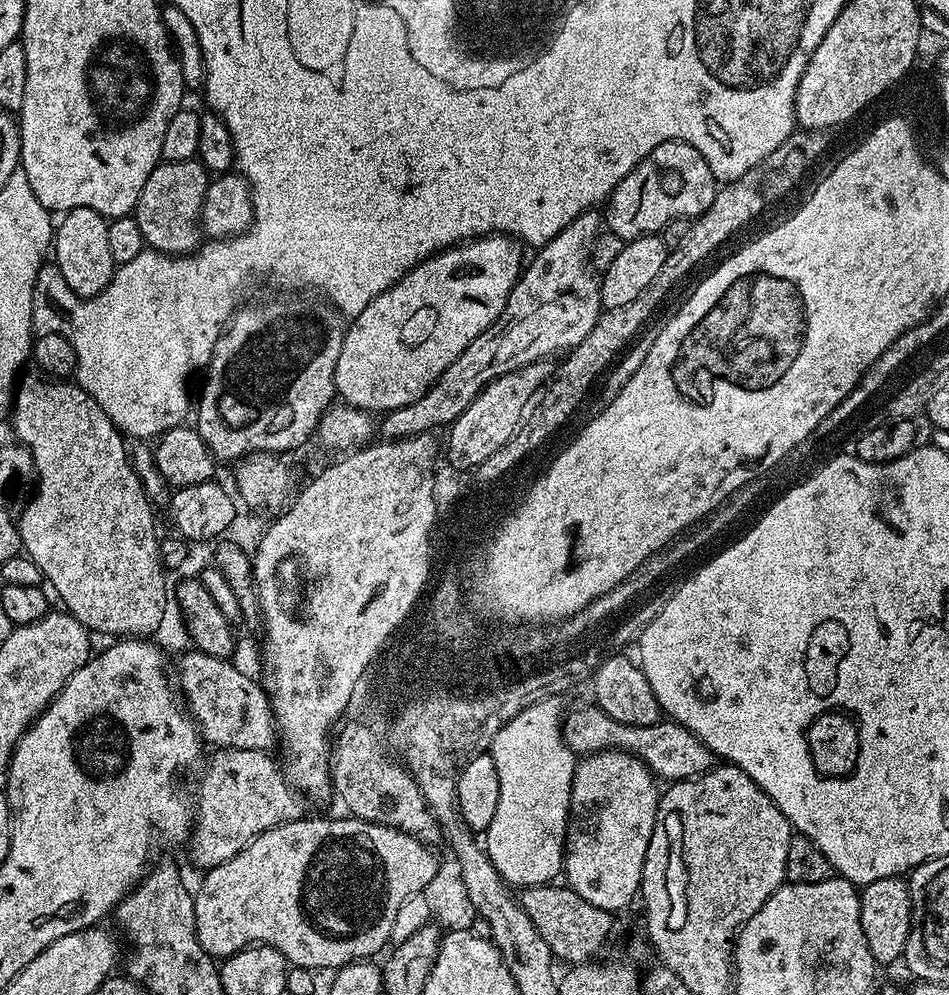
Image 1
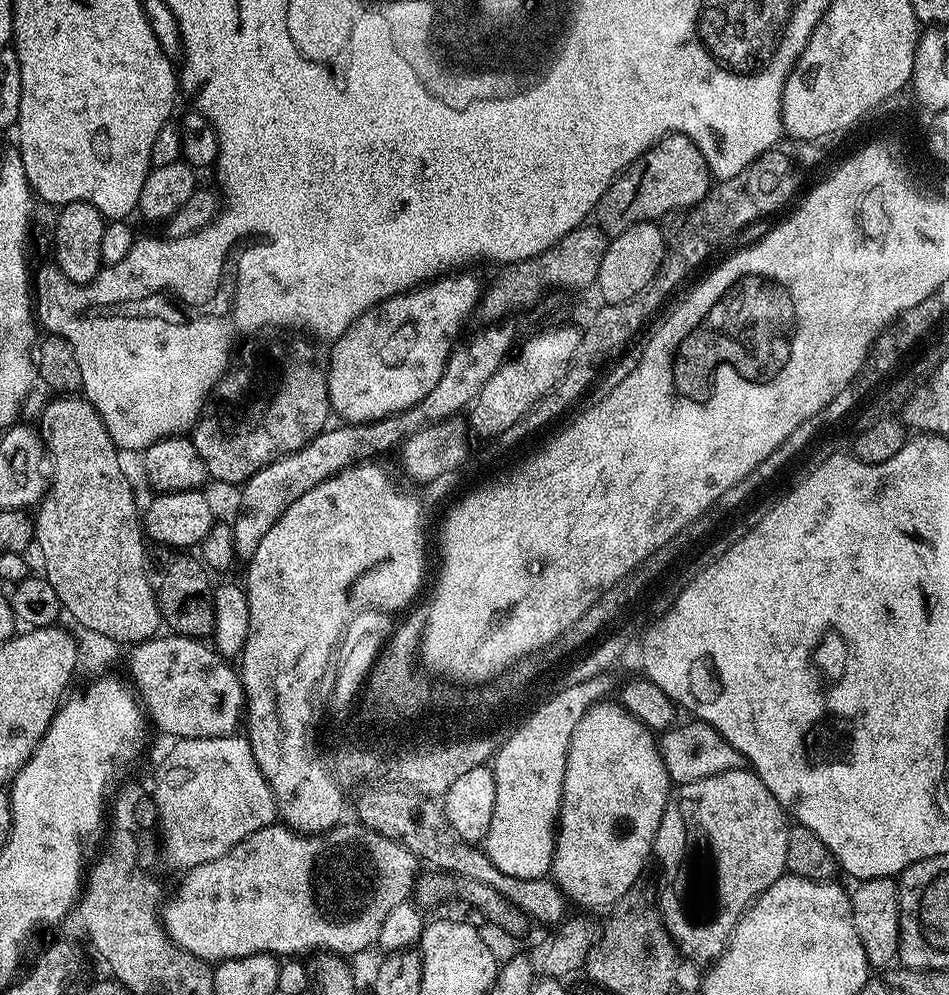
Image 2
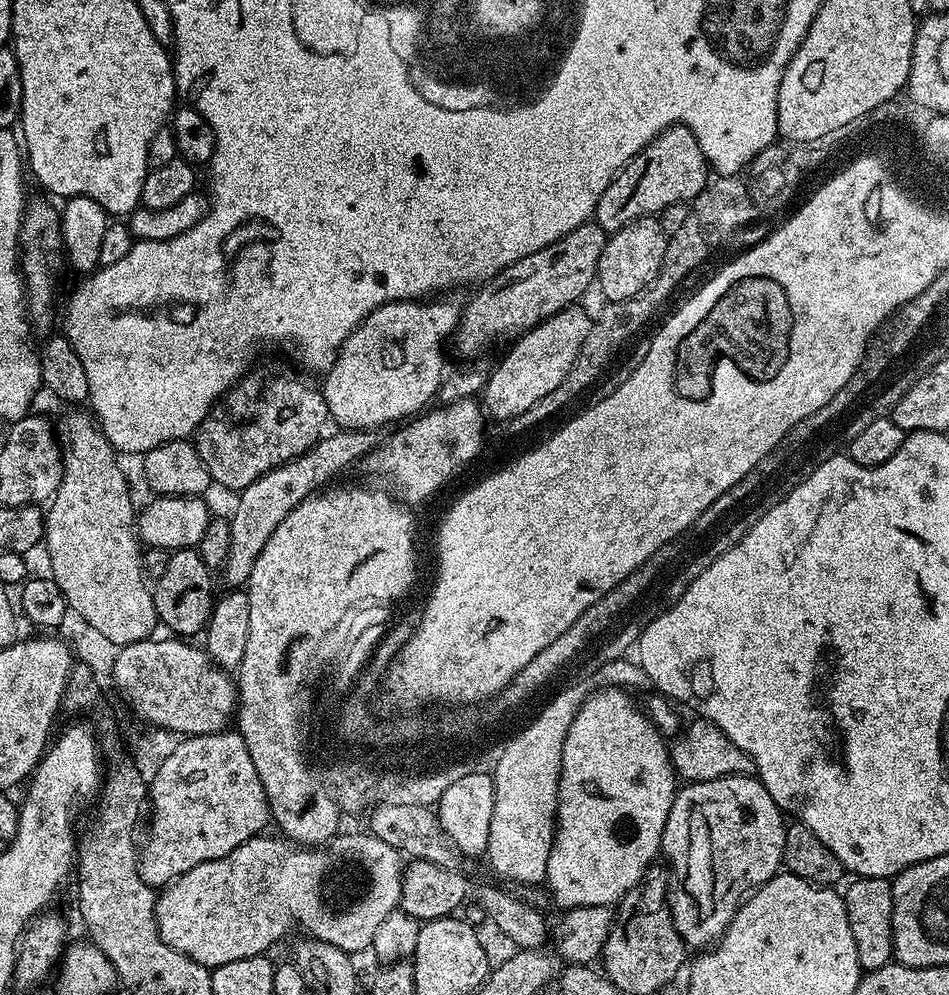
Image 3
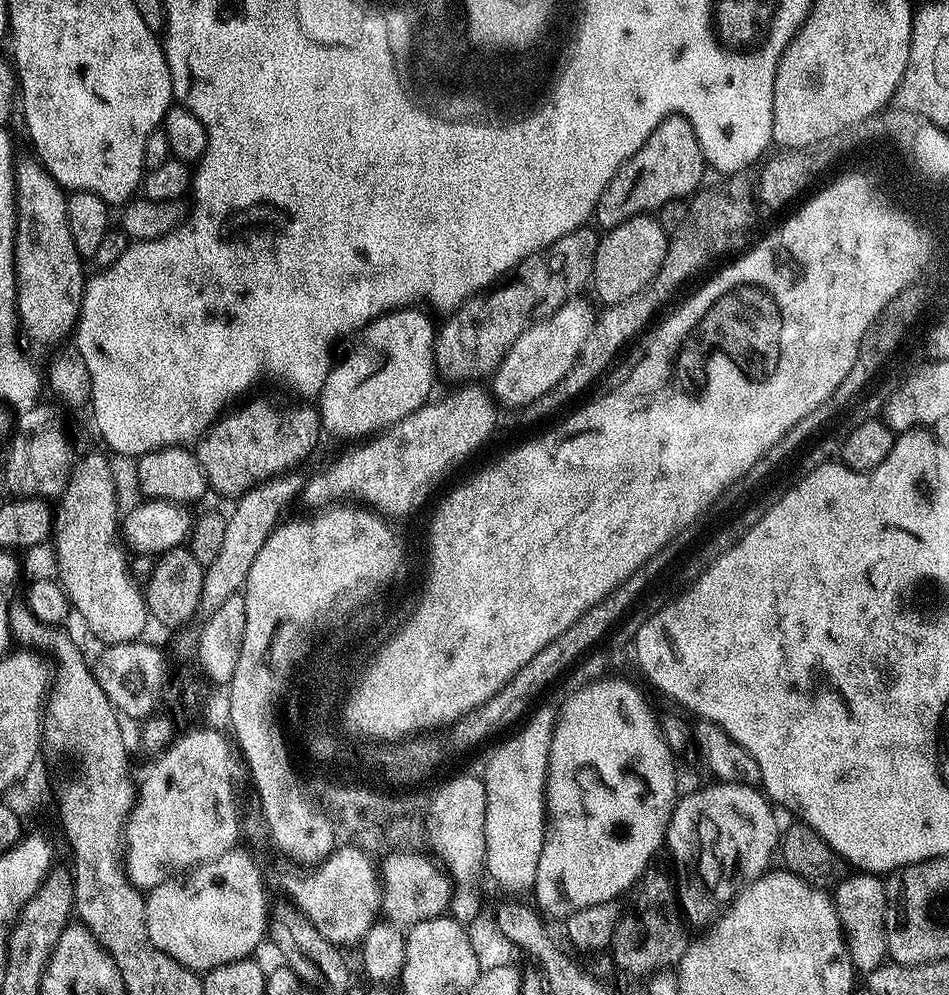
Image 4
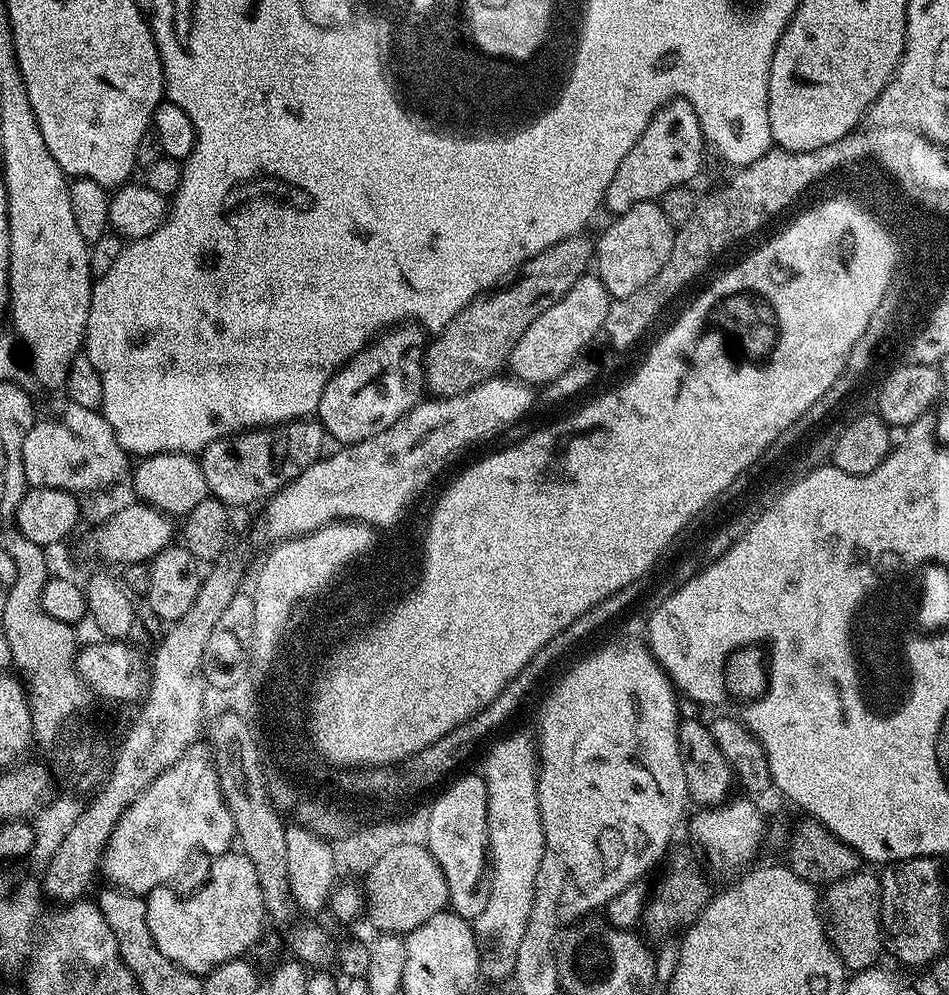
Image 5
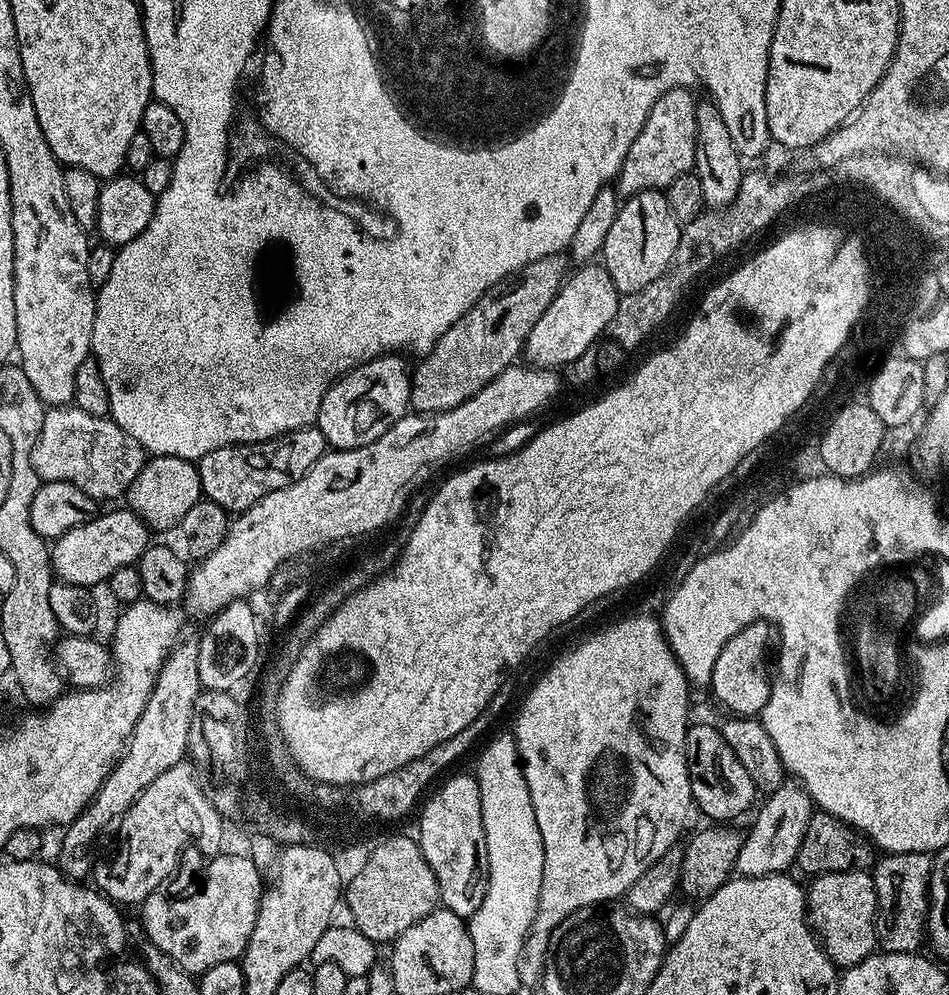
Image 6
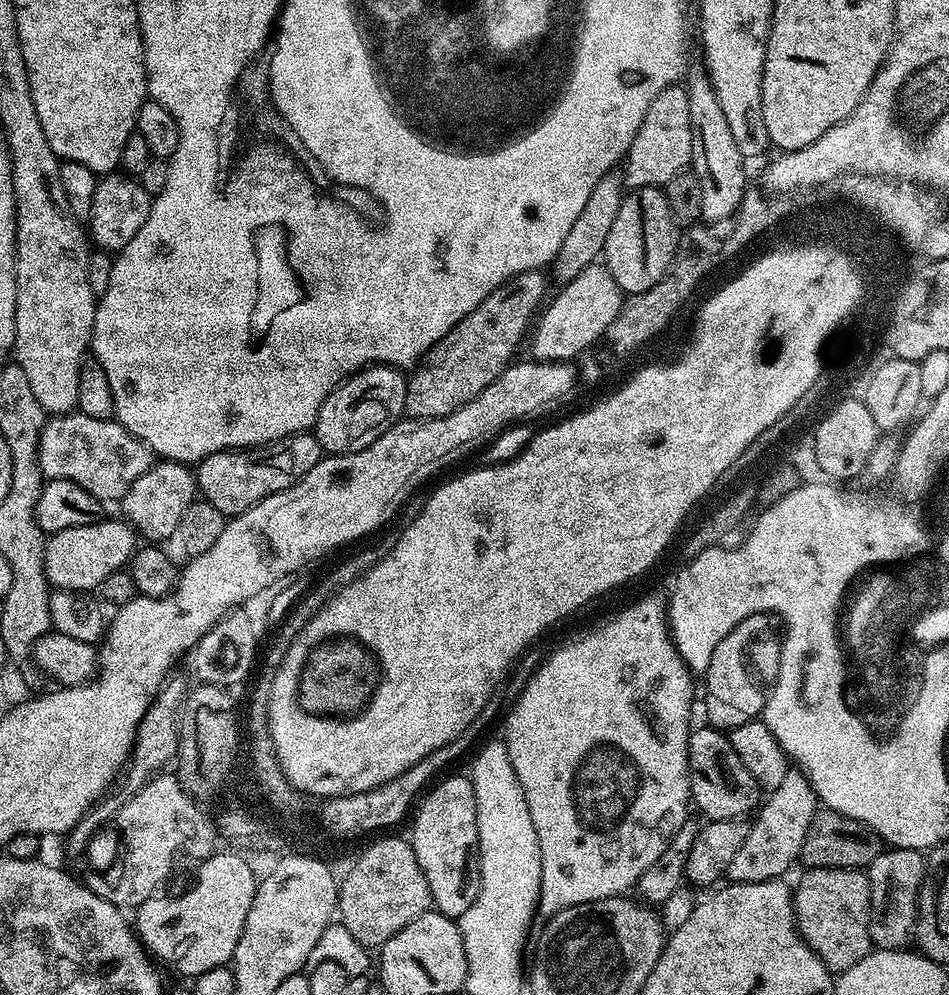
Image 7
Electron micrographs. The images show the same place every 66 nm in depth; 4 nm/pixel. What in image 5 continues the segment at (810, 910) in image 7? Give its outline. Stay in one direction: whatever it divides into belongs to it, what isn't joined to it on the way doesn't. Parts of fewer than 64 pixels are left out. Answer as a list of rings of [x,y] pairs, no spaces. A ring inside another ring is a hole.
[[[861,870],[842,878],[836,884],[827,885],[828,900],[826,896],[826,927],[830,933],[832,945],[840,955],[840,961],[844,963],[845,969],[853,973],[861,972],[867,968],[875,968],[881,963],[880,951],[886,948],[886,933],[884,925],[880,922],[880,876],[871,876],[867,870]]]

